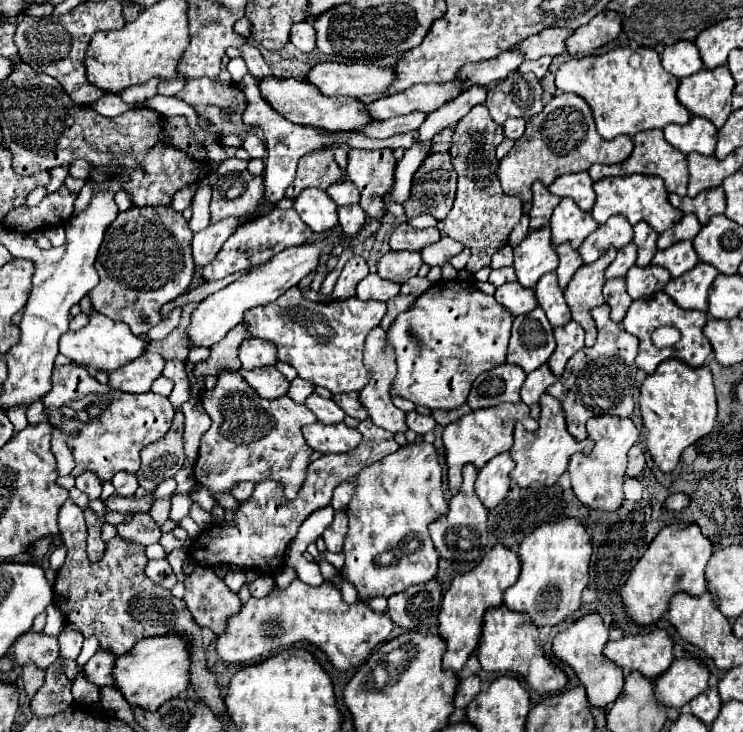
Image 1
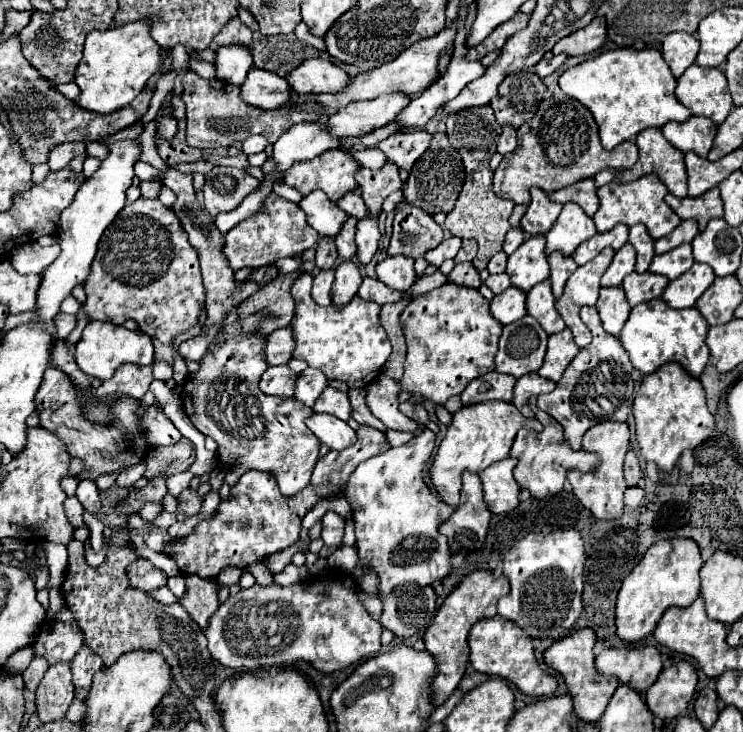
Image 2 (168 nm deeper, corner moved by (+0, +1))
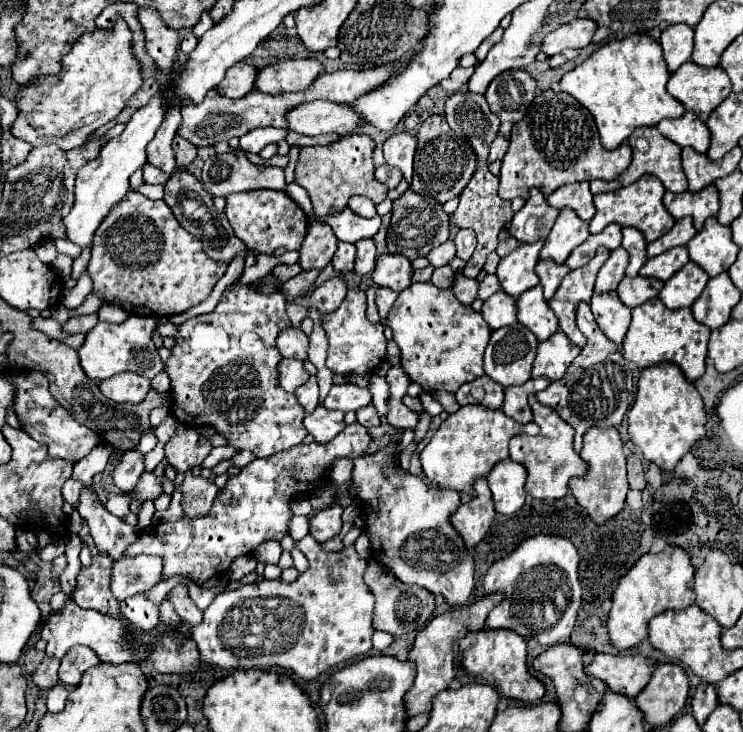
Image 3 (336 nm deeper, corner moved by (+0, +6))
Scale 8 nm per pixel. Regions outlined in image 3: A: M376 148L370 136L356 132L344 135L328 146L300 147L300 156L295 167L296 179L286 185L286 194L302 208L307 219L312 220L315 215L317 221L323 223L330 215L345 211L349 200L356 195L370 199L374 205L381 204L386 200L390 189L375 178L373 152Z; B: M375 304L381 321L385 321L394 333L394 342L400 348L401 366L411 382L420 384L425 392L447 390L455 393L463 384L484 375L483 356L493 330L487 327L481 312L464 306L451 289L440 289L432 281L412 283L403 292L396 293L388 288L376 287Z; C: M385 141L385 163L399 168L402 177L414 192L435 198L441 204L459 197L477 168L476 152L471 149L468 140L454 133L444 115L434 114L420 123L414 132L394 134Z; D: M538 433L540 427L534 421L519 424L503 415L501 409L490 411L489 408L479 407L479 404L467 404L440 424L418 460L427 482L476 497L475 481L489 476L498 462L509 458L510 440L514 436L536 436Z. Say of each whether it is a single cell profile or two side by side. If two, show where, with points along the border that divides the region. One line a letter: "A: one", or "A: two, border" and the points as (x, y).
A: two, border (295, 180), (307, 192), (313, 214)
B: two, border (398, 293), (391, 307), (385, 320)
C: two, border (414, 132), (416, 145), (412, 161), (410, 184)
D: one

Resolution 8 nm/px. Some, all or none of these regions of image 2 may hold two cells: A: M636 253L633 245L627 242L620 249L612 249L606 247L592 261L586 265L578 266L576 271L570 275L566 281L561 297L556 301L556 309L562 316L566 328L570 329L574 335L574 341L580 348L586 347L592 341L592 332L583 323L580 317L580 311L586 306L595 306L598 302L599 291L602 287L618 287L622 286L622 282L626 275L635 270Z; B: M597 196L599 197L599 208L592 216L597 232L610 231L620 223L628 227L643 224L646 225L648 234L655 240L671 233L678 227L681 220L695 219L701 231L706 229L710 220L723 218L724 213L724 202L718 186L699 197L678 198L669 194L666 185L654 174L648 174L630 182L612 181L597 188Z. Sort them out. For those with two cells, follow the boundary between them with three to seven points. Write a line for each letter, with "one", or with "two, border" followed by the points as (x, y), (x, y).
A: two, border (615, 250), (611, 263), (600, 279), (602, 286)
B: two, border (669, 194), (664, 198), (664, 201), (680, 220)

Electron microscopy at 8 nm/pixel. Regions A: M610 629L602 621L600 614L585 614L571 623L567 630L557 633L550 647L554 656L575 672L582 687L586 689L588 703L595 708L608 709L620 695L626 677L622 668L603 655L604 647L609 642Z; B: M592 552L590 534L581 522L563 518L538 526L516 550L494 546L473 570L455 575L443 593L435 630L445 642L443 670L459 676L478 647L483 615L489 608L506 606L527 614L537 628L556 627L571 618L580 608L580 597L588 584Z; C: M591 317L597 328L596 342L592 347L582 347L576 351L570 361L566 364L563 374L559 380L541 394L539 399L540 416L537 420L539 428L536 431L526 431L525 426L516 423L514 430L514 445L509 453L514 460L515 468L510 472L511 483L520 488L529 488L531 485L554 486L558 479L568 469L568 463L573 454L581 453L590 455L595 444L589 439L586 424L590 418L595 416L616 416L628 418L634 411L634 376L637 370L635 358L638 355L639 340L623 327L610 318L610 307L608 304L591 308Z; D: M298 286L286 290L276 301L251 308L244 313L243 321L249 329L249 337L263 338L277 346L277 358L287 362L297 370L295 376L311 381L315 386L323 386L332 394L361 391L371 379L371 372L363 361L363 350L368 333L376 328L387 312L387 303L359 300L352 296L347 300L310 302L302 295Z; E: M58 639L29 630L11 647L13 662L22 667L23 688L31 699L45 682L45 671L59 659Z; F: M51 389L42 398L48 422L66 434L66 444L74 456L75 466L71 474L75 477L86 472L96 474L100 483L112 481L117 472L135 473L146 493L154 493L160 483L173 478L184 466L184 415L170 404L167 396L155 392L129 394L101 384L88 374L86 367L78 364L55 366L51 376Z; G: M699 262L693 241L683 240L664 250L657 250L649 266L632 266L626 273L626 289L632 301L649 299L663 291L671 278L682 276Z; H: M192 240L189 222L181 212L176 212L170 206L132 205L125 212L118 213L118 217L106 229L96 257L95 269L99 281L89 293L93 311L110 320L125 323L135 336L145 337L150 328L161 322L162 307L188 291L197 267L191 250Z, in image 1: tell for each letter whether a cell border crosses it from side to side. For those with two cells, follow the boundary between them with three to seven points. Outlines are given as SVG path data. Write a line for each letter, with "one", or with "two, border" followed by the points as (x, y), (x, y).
A: one
B: two, border (516, 550), (519, 560), (519, 573), (515, 581), (502, 595), (503, 605)
C: two, border (546, 393), (549, 393), (559, 403), (567, 431), (579, 440), (588, 438)
D: one
E: two, border (20, 666), (32, 661), (44, 671)
F: two, border (178, 410), (165, 436), (150, 442), (140, 452), (140, 464), (134, 472)
G: two, border (651, 263), (663, 267), (671, 277)
H: one

